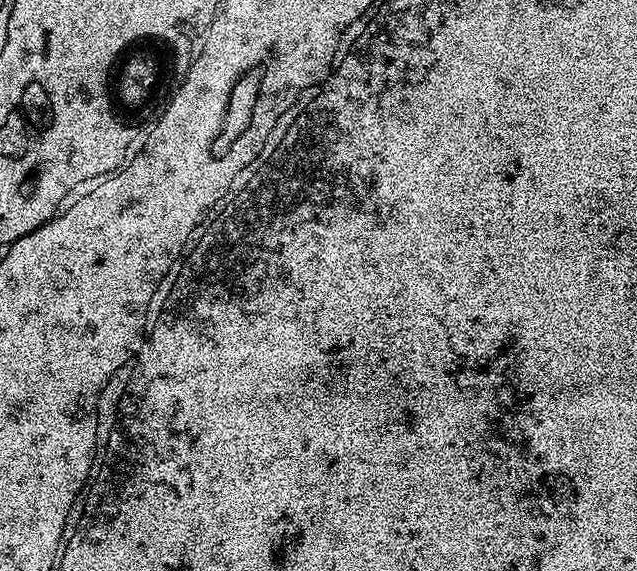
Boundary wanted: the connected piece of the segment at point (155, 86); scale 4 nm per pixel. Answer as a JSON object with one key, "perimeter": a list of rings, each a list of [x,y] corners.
{"perimeter":[[[156,34],[138,36],[136,42],[127,46],[124,52],[114,52],[110,68],[106,68],[106,101],[114,105],[114,113],[122,128],[130,128],[130,132],[139,137],[143,135],[143,125],[136,122],[134,112],[140,111],[149,102],[153,92],[173,93],[180,76],[174,67],[186,59],[183,52],[178,52],[178,44],[174,44],[170,36]]]}

